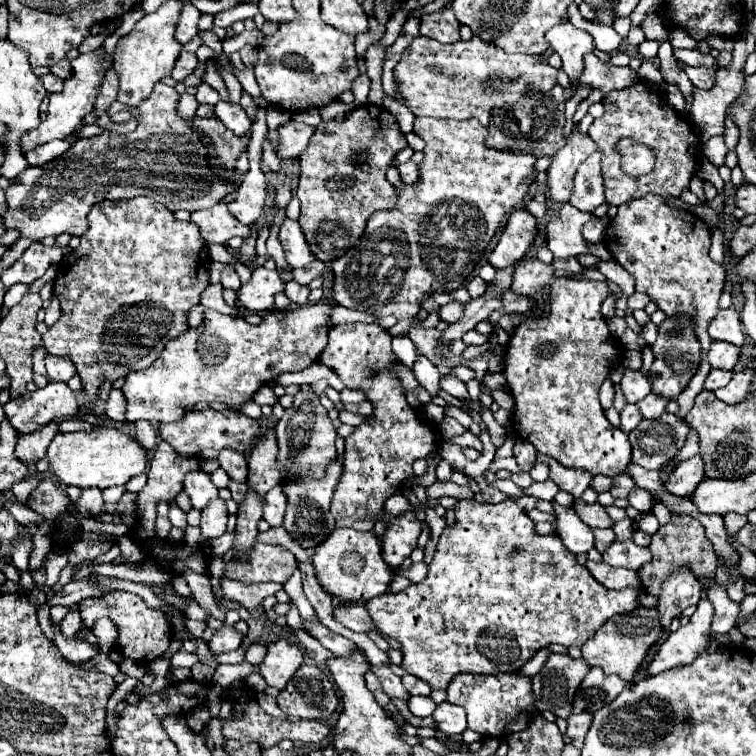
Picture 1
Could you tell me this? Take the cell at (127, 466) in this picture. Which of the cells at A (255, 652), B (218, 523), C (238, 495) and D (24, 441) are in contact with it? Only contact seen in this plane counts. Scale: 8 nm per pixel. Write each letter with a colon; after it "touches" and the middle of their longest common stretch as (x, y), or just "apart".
A: apart
B: apart
C: apart
D: touches (51, 441)

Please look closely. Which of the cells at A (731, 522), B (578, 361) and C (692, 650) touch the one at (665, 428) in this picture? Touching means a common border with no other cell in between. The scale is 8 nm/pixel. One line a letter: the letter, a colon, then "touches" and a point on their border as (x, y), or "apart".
A: apart
B: touches (630, 447)
C: apart

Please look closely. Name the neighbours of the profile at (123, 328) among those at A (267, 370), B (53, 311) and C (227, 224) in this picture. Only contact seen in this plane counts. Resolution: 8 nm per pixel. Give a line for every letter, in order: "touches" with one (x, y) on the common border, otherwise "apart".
A: touches (159, 354)
B: touches (60, 310)
C: touches (199, 231)

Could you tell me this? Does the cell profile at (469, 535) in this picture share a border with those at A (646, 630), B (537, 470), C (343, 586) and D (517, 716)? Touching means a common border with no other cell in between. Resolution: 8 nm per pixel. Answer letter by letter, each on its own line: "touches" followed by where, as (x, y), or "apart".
A: touches (607, 620)
B: apart
C: touches (376, 596)
D: touches (479, 673)

